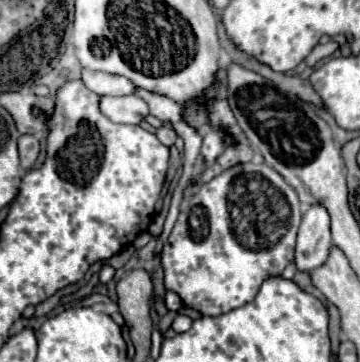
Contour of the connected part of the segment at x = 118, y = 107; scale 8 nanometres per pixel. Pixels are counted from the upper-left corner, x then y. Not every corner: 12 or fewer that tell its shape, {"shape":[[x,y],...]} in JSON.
{"shape":[[137,95],[101,97],[115,123],[141,123],[149,113]]}

